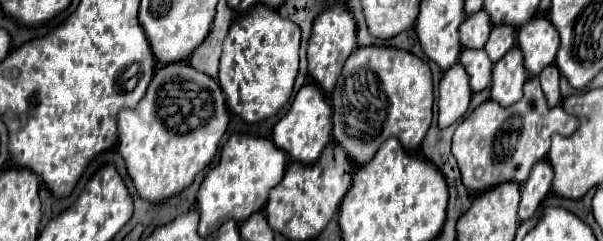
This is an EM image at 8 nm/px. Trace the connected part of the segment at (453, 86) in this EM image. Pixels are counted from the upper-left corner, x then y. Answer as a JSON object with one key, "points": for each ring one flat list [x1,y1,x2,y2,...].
{"points":[[457,62,455,66,451,66,451,70,443,72,443,78,439,82,439,128,447,128,457,122,469,108,469,100,469,78,463,66]]}

